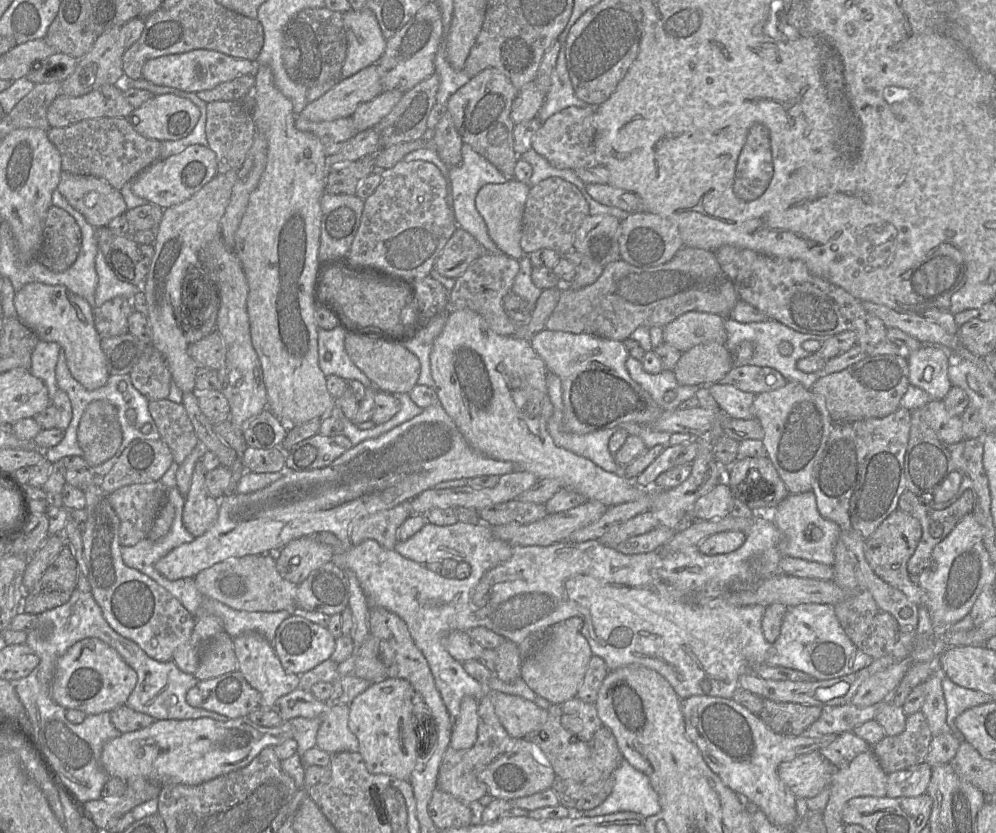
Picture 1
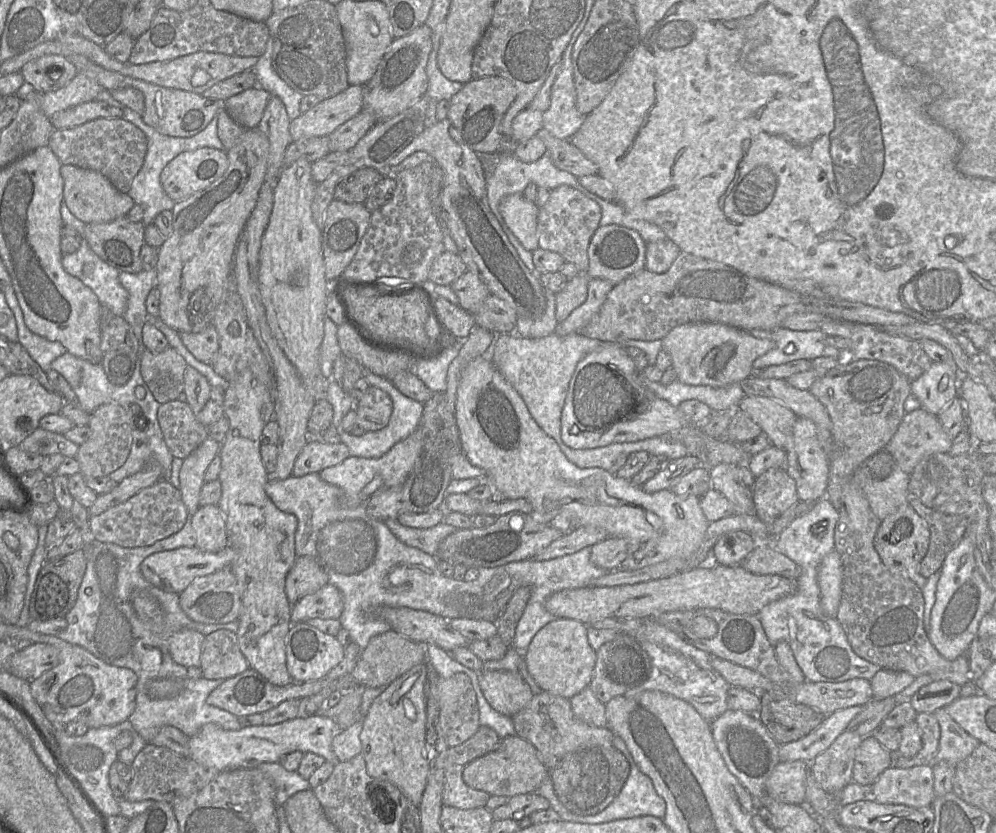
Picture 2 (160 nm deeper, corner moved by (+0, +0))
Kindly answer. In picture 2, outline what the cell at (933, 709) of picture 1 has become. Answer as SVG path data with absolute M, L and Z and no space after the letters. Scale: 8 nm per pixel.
M940 708L933 714L940 726L939 747L933 764L946 761L956 765L967 758L980 744L980 741L963 730L945 708Z

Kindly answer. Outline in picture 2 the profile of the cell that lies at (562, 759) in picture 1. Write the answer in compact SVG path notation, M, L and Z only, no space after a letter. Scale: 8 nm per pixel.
M545 691L534 695L529 704L513 716L515 735L529 742L550 771L568 753L587 746L613 746L614 733L579 720L568 699Z

